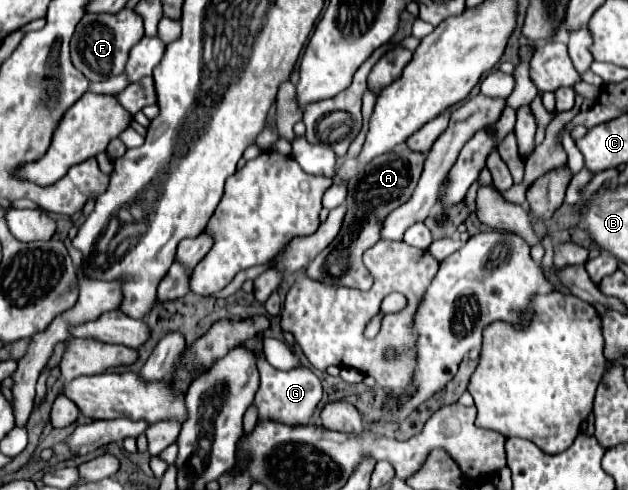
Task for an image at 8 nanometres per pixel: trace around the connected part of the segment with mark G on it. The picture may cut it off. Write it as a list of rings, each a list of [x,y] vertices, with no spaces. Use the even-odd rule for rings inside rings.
[[[259,335],[243,341],[243,347],[247,347],[257,357],[257,369],[261,375],[261,385],[259,385],[259,391],[253,401],[253,407],[257,407],[257,421],[277,421],[277,423],[283,423],[289,427],[311,423],[313,413],[323,397],[323,385],[321,385],[319,377],[307,367],[293,369],[293,371],[279,371],[279,369],[271,367],[265,361],[263,341]]]

